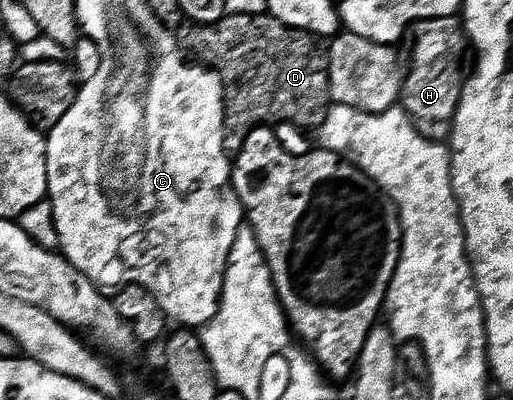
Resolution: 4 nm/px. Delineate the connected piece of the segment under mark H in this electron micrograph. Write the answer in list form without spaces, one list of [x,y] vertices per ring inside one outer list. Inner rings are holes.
[[[458,17],[430,18],[427,22],[416,22],[413,27],[415,39],[411,42],[411,71],[406,71],[401,95],[401,109],[411,117],[411,122],[430,142],[446,143],[451,136],[451,125],[459,107],[459,92],[465,78],[463,70],[463,49],[468,49],[469,43]]]

